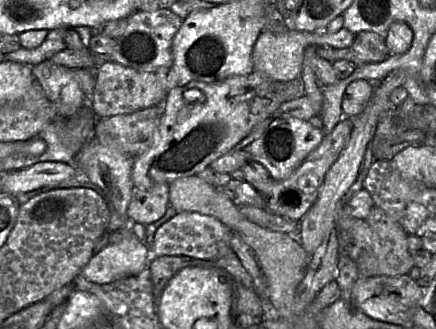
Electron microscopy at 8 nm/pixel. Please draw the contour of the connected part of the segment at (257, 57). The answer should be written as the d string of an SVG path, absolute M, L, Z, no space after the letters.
M342 27L340 31L328 34L324 32L306 33L289 29L284 33L264 30L258 37L252 52L253 70L277 81L290 81L300 77L303 71L304 51L306 47L331 46L334 49L349 48L356 35Z

